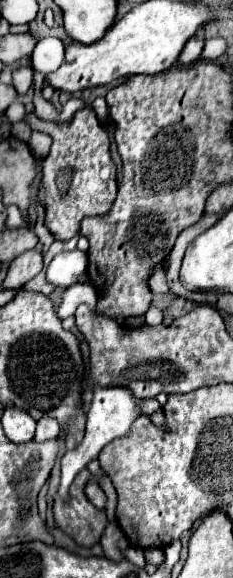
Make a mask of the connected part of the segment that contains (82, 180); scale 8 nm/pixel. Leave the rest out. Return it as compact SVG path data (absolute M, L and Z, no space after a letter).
M83 107L75 113L69 125L33 121L35 131L49 133L53 137L51 151L43 159L43 181L39 199L45 203L45 225L55 239L67 241L79 233L79 223L87 215L103 215L109 211L117 195L117 165L109 153L109 135L99 125L97 113L91 107Z

